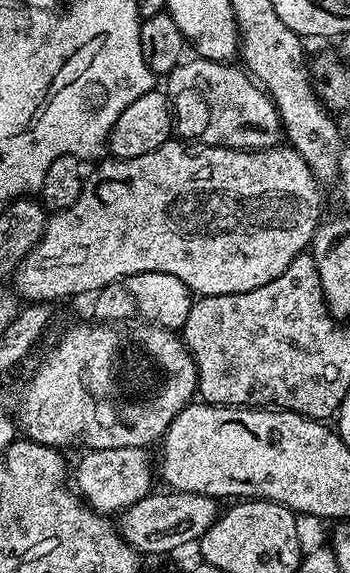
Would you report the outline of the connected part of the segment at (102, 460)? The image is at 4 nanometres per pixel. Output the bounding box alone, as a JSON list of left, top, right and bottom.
[75,446,154,516]

